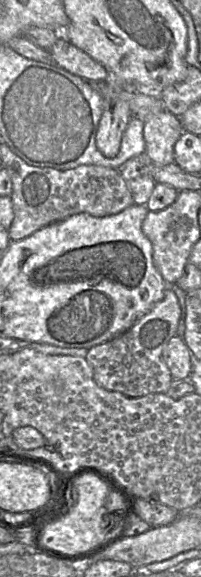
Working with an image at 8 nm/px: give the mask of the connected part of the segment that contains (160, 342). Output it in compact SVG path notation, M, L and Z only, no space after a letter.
M168 287L164 298L128 331L90 348L85 359L93 369L96 382L109 391L120 392L131 398L166 393L173 378L162 358L162 352L169 340L177 335L180 313L177 296Z

